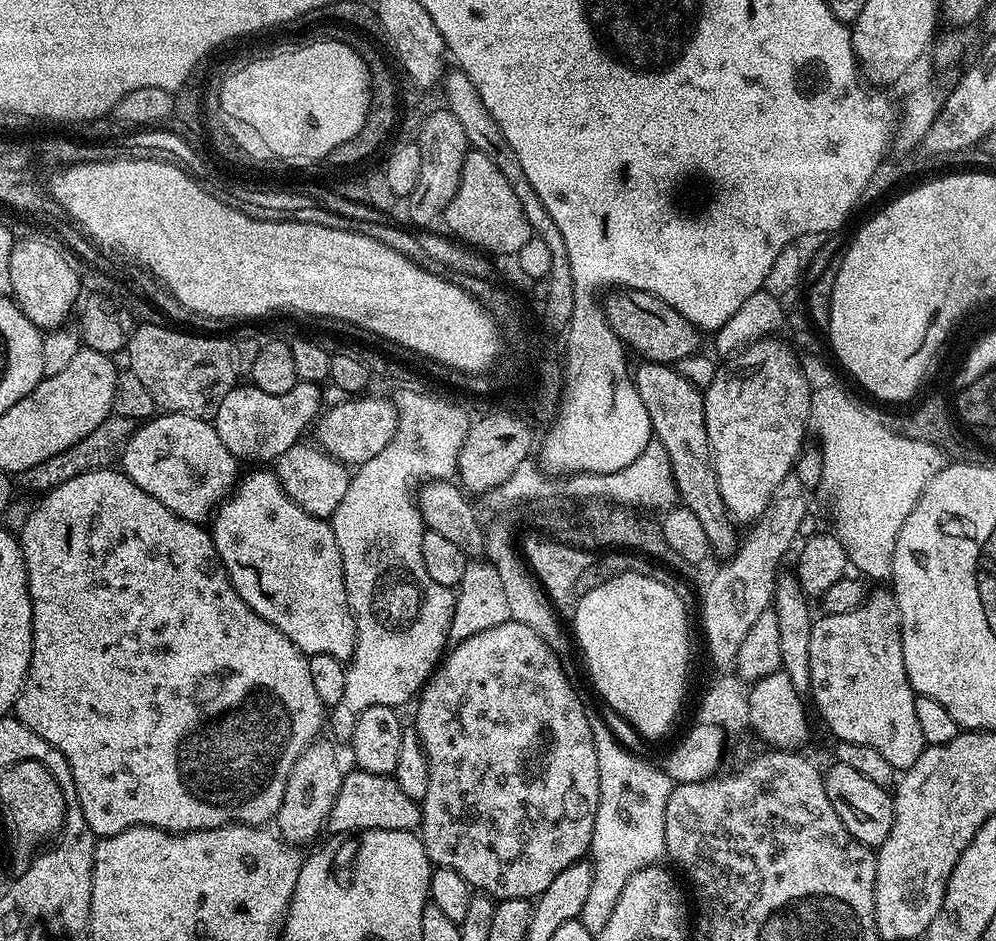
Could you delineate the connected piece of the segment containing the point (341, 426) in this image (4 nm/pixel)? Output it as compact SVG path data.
M361 395L342 402L340 406L327 409L315 425L315 443L345 466L359 466L374 458L392 441L396 432L397 411L393 401L368 395Z

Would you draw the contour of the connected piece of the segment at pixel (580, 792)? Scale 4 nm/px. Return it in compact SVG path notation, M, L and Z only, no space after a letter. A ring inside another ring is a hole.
M510 619L492 629L482 630L464 641L457 643L443 657L442 663L428 677L416 704L416 725L414 731L420 737L420 745L430 766L430 786L420 810L418 835L429 860L438 868L454 870L462 874L469 888L477 893L491 896L493 900L532 900L542 895L546 886L562 874L572 864L589 855L594 834L594 822L598 814L600 797L600 775L598 774L598 754L594 750L592 722L589 713L584 713L584 704L578 693L572 689L558 657L552 653L553 645L539 636L530 626L522 626Z

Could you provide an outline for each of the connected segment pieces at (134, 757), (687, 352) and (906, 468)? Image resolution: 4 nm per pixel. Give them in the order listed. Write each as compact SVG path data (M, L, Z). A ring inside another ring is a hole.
M109 466L93 472L83 472L70 478L70 482L62 482L62 486L51 488L48 492L43 493L39 500L40 505L37 503L33 507L32 513L26 518L24 525L18 529L20 549L28 575L28 593L32 603L32 653L24 685L14 705L14 716L30 730L34 730L34 734L38 734L38 738L50 742L50 746L57 748L66 758L66 762L70 762L70 774L74 774L74 786L78 790L78 798L75 803L80 805L82 814L86 814L86 822L92 833L98 838L103 838L139 824L145 824L151 828L162 828L165 832L177 834L197 832L203 828L222 828L225 824L233 822L253 826L267 825L282 806L282 798L294 762L308 749L308 745L321 735L320 727L324 724L326 706L322 702L322 698L318 698L317 691L314 690L314 681L310 678L308 656L301 652L298 646L294 646L294 642L290 642L290 638L286 638L286 634L282 634L274 626L270 626L270 622L266 622L258 614L254 614L254 610L250 610L250 606L246 606L246 602L238 594L238 590L234 590L228 577L228 571L224 569L224 563L220 561L220 555L212 541L211 531L197 521L184 520L178 514L174 514L174 510L162 506L162 502L158 502L158 498L150 498L150 494L146 494L146 490L139 488L129 476L124 475L123 471Z
M639 287L627 290L612 290L608 297L603 297L602 307L604 317L608 320L609 326L615 330L625 345L631 346L642 355L647 361L654 363L667 364L671 366L679 365L681 360L697 355L701 351L700 336L701 329L688 321L688 317L680 313L679 307L667 304L664 300L659 300L656 296L651 296L648 292L640 292Z
M834 385L817 387L812 393L812 405L808 411L810 428L820 439L820 484L824 492L832 496L832 516L836 519L834 535L840 539L848 555L849 565L857 568L865 577L880 580L892 575L892 555L896 545L896 533L902 530L902 522L910 518L910 510L926 490L926 486L945 467L946 456L933 444L911 440L899 431L879 424L864 408L859 408L846 393Z

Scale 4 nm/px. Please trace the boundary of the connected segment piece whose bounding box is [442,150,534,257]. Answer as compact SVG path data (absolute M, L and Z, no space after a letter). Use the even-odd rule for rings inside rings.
M475 150L469 151L464 158L456 193L450 206L446 206L442 220L448 223L449 230L453 232L449 233L453 237L488 254L501 252L511 257L522 250L522 246L526 246L528 239L534 235L532 225L522 210L522 202L518 202L518 194L510 190L510 182L506 182L502 170L498 170L486 154Z

